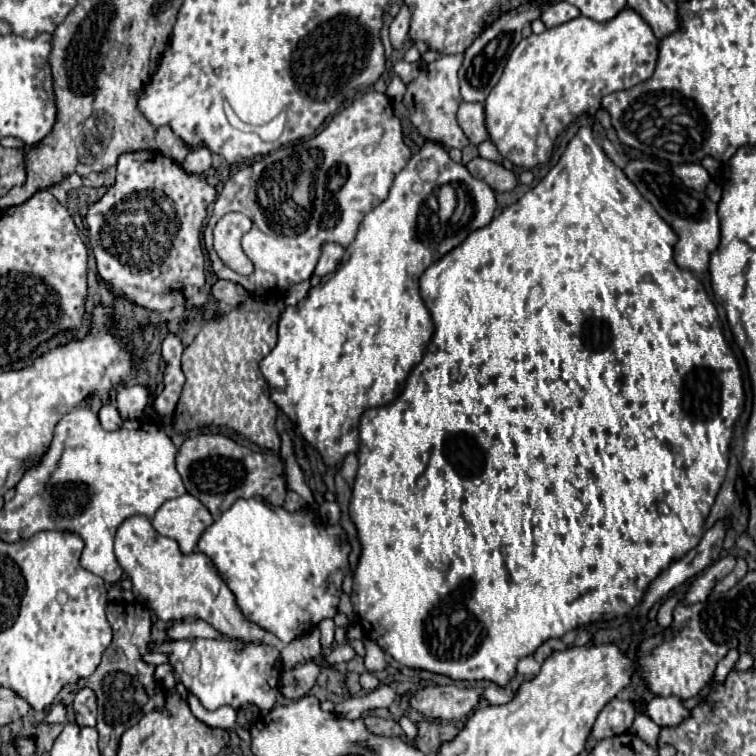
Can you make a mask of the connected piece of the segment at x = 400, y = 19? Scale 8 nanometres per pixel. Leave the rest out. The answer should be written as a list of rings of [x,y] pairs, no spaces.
[[[403,4],[399,14],[393,18],[391,26],[389,26],[389,34],[391,34],[391,44],[395,50],[399,50],[403,46],[403,42],[409,36],[409,20],[411,20],[411,10]]]

